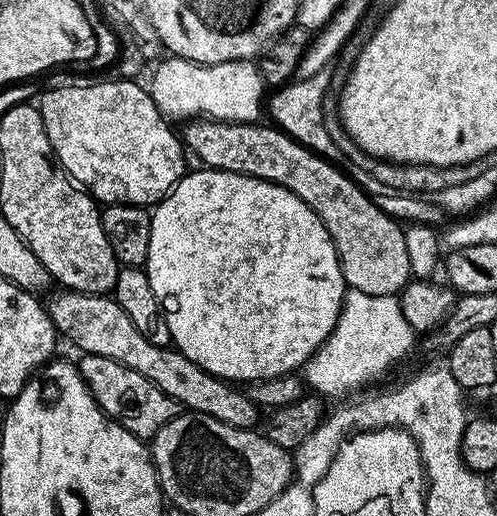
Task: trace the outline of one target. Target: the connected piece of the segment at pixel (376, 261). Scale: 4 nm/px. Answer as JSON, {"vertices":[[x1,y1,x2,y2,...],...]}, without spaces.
{"vertices":[[190,119,185,122,186,145,202,160,199,162,207,169,232,171,240,175,264,179,268,183,288,187,292,195,300,195,300,199,304,199,304,203,308,203,308,207,316,211,320,223,324,223,338,252,347,286,356,291,364,291,364,295,388,295,389,297,398,295,412,280,405,242,405,228,382,211,375,198,371,197,357,181,347,177,338,166,320,154,313,153,308,147,304,147,296,139,287,135,284,130,270,123,262,124,253,121]]}

